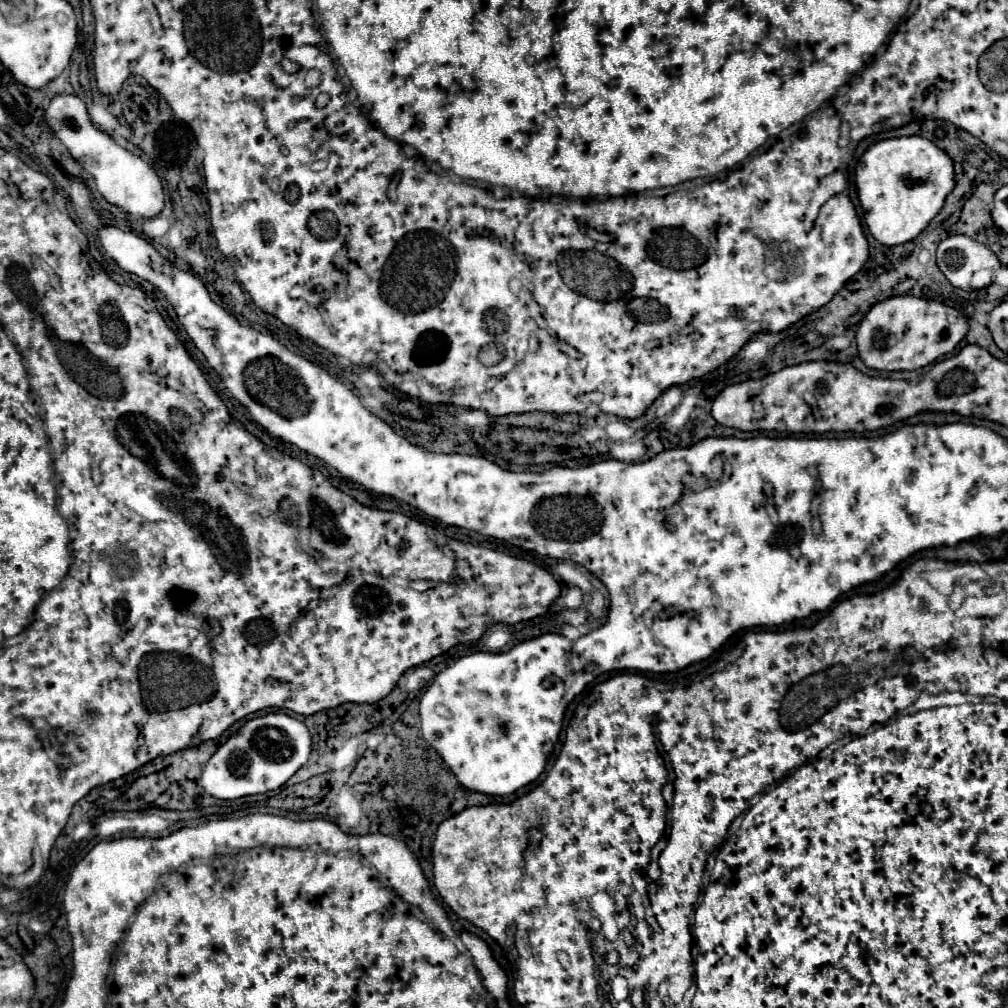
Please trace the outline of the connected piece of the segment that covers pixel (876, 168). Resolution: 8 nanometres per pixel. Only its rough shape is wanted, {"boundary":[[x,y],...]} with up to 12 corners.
{"boundary":[[924,137],[870,145],[854,173],[882,245],[924,231],[954,189]]}

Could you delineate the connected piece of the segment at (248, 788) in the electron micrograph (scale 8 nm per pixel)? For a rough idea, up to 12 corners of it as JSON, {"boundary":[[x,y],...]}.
{"boundary":[[254,717],[212,755],[206,793],[282,787],[310,757],[306,725]]}

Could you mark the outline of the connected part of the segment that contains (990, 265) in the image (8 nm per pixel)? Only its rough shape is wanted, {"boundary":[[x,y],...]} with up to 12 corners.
{"boundary":[[952,235],[936,263],[958,289],[970,291],[978,269],[1000,261],[982,243]]}

